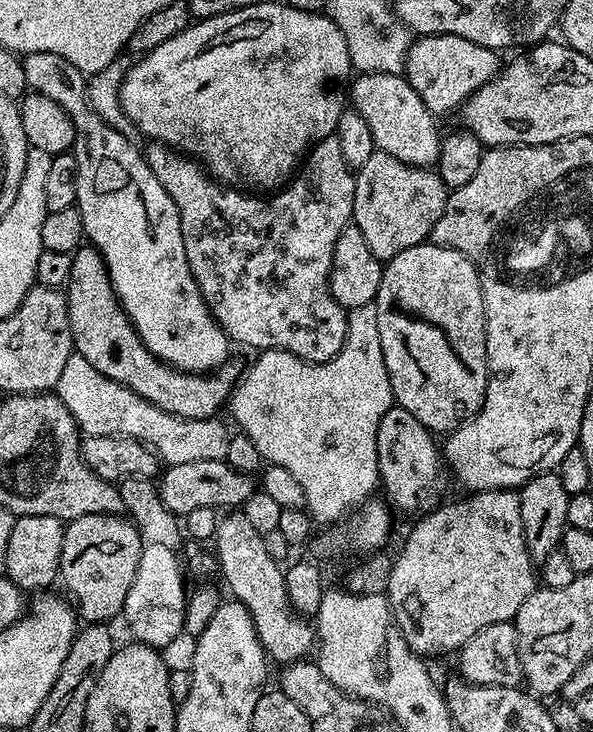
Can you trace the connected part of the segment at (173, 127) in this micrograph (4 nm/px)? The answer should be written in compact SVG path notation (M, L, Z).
M253 2L250 6L236 8L232 12L197 19L189 23L188 28L182 30L182 34L174 34L174 38L162 42L162 46L154 46L152 52L145 52L135 63L136 65L133 63L124 75L124 81L120 87L120 101L122 110L126 110L130 122L134 122L141 137L166 144L191 156L193 160L203 164L208 175L219 180L221 184L239 186L244 190L279 189L301 167L309 149L320 140L325 140L326 137L335 133L340 116L346 110L345 101L344 104L340 101L340 83L344 79L347 81L348 72L353 71L350 54L346 50L346 40L342 38L342 30L334 26L332 19L323 11L298 10L291 8L287 2L280 2L280 4Z

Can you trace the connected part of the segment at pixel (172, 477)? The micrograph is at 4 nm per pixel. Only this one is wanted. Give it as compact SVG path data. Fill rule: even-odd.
M227 460L182 462L181 464L167 465L163 469L158 480L158 491L164 505L177 518L183 518L186 514L190 514L190 510L202 510L203 508L239 509L246 502L246 498L250 498L250 494L257 491L257 481L252 479L253 477L249 473L234 470Z

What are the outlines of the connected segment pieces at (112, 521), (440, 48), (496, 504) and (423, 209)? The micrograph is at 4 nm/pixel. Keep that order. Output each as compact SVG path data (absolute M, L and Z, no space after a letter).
M86 514L77 520L67 521L62 538L59 579L62 584L64 580L65 586L68 587L69 594L67 595L79 619L89 624L112 622L115 616L117 619L123 613L126 594L130 594L130 586L134 586L134 574L138 574L139 561L140 535L131 519L120 514L115 516Z
M454 34L417 35L408 48L402 75L414 90L418 90L418 98L422 98L424 105L434 114L452 112L455 108L457 111L464 101L486 86L486 82L494 79L500 71L502 60L496 56L499 55L493 49Z
M511 488L473 492L457 504L444 504L425 511L408 532L404 549L395 553L388 583L388 605L406 646L421 658L452 652L464 647L478 630L491 624L515 621L518 606L538 587L538 572L522 538L522 506L519 491Z
M374 150L356 172L352 224L362 230L362 238L366 238L372 254L382 262L393 260L402 250L410 250L410 246L423 244L431 237L434 222L446 210L449 191L435 171L415 168Z

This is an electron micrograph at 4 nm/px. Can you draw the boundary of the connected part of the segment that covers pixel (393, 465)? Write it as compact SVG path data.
M394 406L386 410L386 414L382 414L382 422L378 422L376 431L380 484L382 492L384 488L383 495L387 503L397 513L400 511L420 514L431 509L441 499L439 476L442 448L438 440L436 444L436 440L437 437L426 426L422 426L422 422L418 422L418 418L410 414L410 410Z

